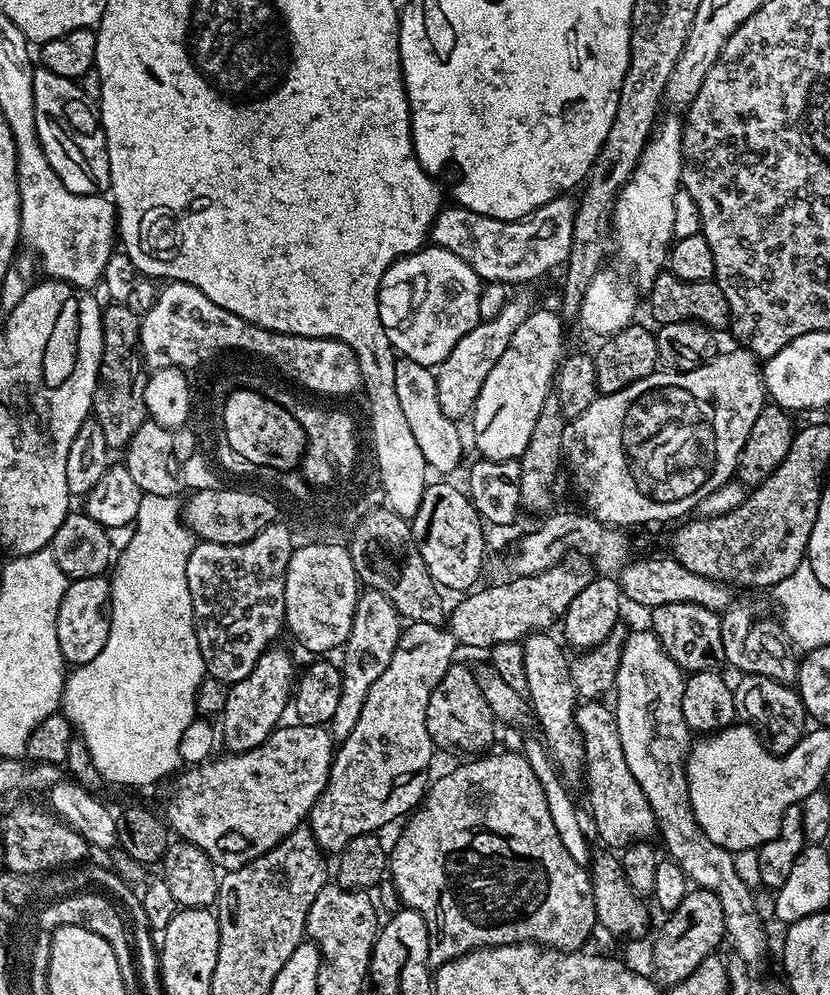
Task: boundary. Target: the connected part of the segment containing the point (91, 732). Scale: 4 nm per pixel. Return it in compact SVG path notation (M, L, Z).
M143 493L138 502L138 512L131 532L132 537L129 538L124 553L121 556L119 553L114 564L114 571L110 576L112 603L110 605L106 646L102 646L101 652L94 658L90 658L90 662L73 667L67 673L64 682L62 714L72 723L79 739L84 741L86 750L90 750L90 758L94 758L94 766L100 771L100 775L105 781L109 780L112 784L125 784L128 788L144 788L147 784L158 783L163 776L170 775L172 771L175 773L181 767L182 759L179 754L179 742L182 740L183 731L190 726L192 720L197 719L196 691L200 688L200 683L206 679L206 669L202 658L202 650L198 646L198 638L196 637L196 620L192 617L190 586L186 582L186 562L190 562L194 537L182 519L181 501L175 496L162 497L157 494Z

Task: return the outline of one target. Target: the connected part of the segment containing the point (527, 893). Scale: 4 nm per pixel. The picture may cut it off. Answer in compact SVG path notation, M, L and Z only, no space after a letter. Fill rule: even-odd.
M519 751L500 752L497 756L484 754L479 758L472 758L469 764L460 764L453 772L440 776L431 781L427 789L428 797L424 805L409 818L403 821L404 829L396 840L396 845L391 845L388 872L396 892L400 895L400 904L412 908L422 918L428 927L428 963L433 969L441 968L446 962L457 960L475 948L493 948L503 944L538 944L546 948L556 948L560 952L574 952L585 947L584 944L592 936L592 931L597 931L596 911L594 910L594 894L592 893L592 878L587 867L574 862L569 851L558 838L554 828L553 819L550 818L550 809L547 806L546 794L543 793L538 775L530 768L530 764Z

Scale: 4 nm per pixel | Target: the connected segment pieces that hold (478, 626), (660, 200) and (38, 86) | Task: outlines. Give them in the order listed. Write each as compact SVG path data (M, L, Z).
M583 554L569 555L559 564L546 571L537 572L530 576L514 576L512 580L488 586L478 592L466 595L458 602L457 606L449 613L448 629L452 632L461 646L470 648L491 649L496 644L502 642L514 641L518 642L535 632L544 632L563 619L570 603L589 585L594 579L594 566L587 556Z
M679 115L663 120L664 117L655 125L632 176L618 197L620 233L616 236L616 244L620 247L621 258L636 271L634 284L640 290L651 288L658 273L665 271L674 243L674 194L682 188L682 120Z
M42 66L33 71L32 85L36 137L46 154L46 162L50 162L54 174L62 178L62 186L83 196L107 193L110 189L110 158L106 134L93 101L77 81L62 78L62 74L54 74Z

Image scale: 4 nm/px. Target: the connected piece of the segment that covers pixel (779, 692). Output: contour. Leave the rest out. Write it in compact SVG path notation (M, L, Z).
M744 674L739 679L734 684L737 713L756 729L764 745L776 756L784 756L797 747L803 741L800 739L804 736L804 727L810 724L810 717L795 687L765 676Z

